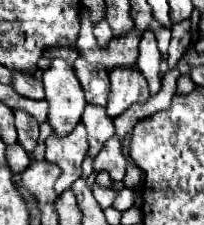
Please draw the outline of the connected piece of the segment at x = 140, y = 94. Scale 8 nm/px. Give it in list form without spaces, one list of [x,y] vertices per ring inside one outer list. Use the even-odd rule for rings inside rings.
[[[117,68],[109,72],[111,92],[107,102],[107,116],[117,118],[133,104],[145,104],[149,98],[147,80],[137,68]]]

